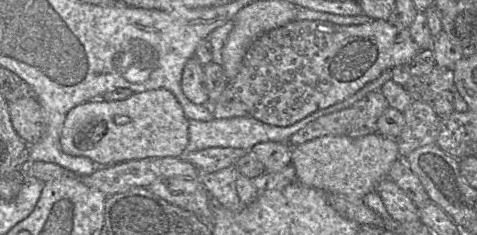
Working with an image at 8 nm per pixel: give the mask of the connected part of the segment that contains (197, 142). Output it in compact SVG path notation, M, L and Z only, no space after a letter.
M388 69L384 71L377 79L367 83L364 87L358 90L356 93L348 97L342 102L336 103L328 108L318 110L304 119L298 121L297 123L287 126L279 127L274 125L266 124L254 117L247 115L244 117L232 117L225 119L212 119L210 121L200 121L200 120L188 120L188 144L186 147L187 152L194 152L203 150L209 147L232 147L238 149L250 150L254 145L263 142L287 142L287 140L294 133L305 127L308 123L316 120L317 118L343 110L352 106L357 101L361 100L367 93L381 89L382 85L391 79L392 70Z

